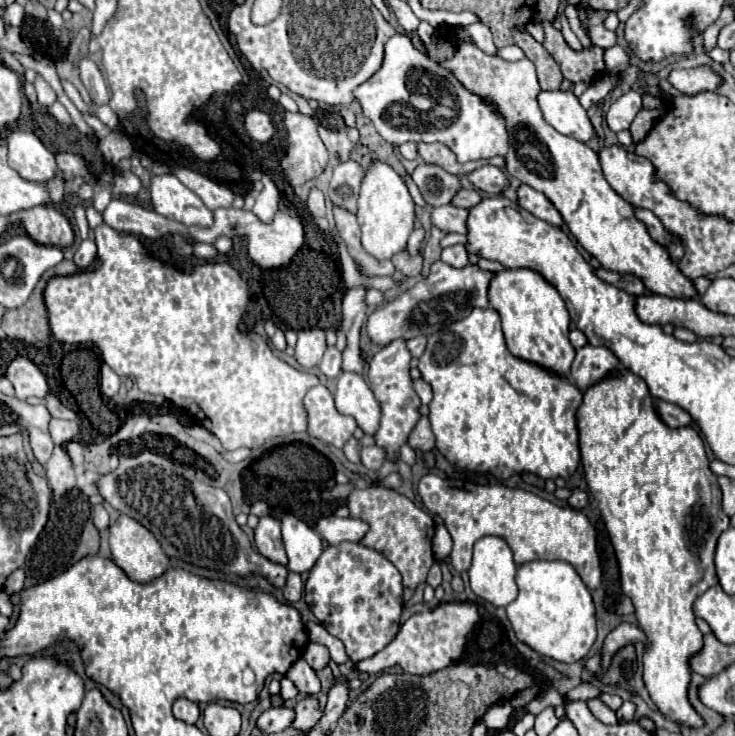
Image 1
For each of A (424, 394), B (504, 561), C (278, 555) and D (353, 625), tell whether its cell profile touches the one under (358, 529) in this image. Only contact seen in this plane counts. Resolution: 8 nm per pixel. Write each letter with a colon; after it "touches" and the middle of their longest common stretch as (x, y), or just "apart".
A: apart
B: apart
C: apart
D: touches (341, 542)

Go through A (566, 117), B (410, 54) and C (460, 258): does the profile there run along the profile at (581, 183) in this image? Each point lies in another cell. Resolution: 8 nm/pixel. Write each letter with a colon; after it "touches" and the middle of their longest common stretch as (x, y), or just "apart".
A: touches (554, 127)
B: touches (484, 98)
C: apart

